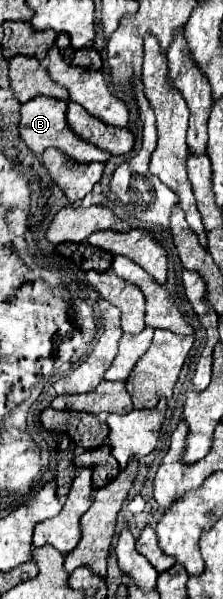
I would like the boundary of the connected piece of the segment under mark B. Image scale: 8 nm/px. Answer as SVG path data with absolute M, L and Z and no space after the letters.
M34 97L30 99L28 103L24 103L20 107L20 125L18 125L18 131L20 131L20 137L22 141L28 145L28 149L36 155L40 155L44 149L48 147L56 147L60 149L62 153L66 153L70 159L74 159L76 163L92 163L92 161L108 161L112 155L106 153L106 151L100 151L98 147L82 141L80 137L76 137L70 129L68 129L68 123L66 123L66 101L60 101L60 99L52 99L52 97Z

